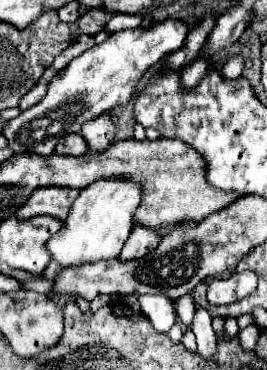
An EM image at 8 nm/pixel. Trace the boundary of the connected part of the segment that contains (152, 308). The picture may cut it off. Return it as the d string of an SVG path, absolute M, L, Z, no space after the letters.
M136 294L142 310L146 310L146 316L150 318L152 326L158 332L168 332L170 326L162 326L164 322L172 322L174 314L172 314L172 300L162 296L162 294Z

